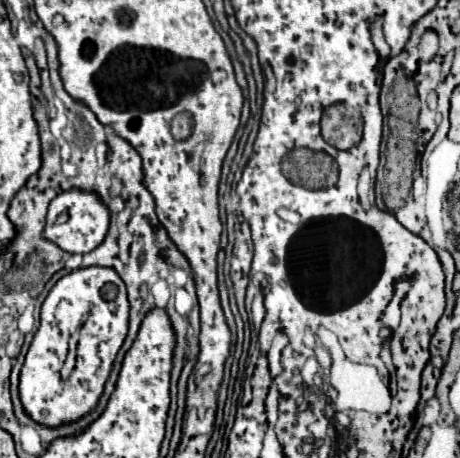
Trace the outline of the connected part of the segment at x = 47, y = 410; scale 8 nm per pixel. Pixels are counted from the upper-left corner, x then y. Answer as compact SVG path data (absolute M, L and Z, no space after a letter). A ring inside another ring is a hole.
M90 266L90 268L74 270L74 272L70 272L68 276L60 278L60 280L54 284L54 288L48 292L48 296L46 296L46 300L44 300L44 304L42 304L42 310L40 310L40 328L38 328L38 332L36 332L32 338L32 342L28 348L24 364L20 372L19 396L24 410L31 419L38 422L38 424L42 424L42 426L56 428L56 426L62 426L62 424L76 422L76 420L80 420L82 416L90 414L90 412L96 408L96 404L98 404L98 400L100 400L100 396L102 396L102 392L104 392L104 384L106 384L106 380L108 380L108 376L110 376L110 368L113 367L114 358L116 358L118 350L120 350L120 346L122 346L122 342L124 342L124 338L126 338L126 332L128 332L128 300L126 300L126 288L124 288L124 282L120 276L118 276L112 268ZM76 330L80 330L80 342L78 342L78 350L76 350L76 366L74 366L74 370L72 370L72 374L70 374L70 380L68 380L68 382L62 382L62 380L60 380L60 374L58 374L58 372L60 372L60 364L58 364L58 360L56 360L56 358L58 358L60 350L64 350L64 348L68 346L70 334L72 334L72 332L76 332Z

